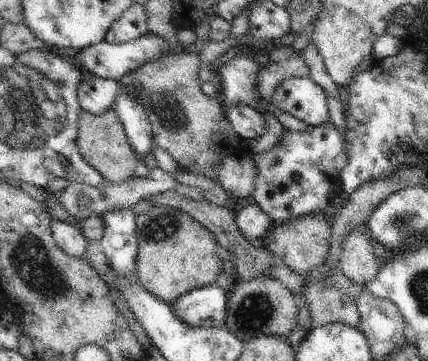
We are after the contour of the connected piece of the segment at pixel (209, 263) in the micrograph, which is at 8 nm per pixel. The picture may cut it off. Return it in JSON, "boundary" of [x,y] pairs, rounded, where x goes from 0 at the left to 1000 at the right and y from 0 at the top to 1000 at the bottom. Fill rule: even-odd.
{"boundary":[[[390,565],[357,571],[341,590],[322,596],[318,620],[322,709],[315,751],[320,751],[320,781],[390,842],[409,839],[423,817],[442,806],[502,787],[514,753],[521,756],[521,723],[507,701],[512,673],[502,651],[437,590],[400,576]]]}

